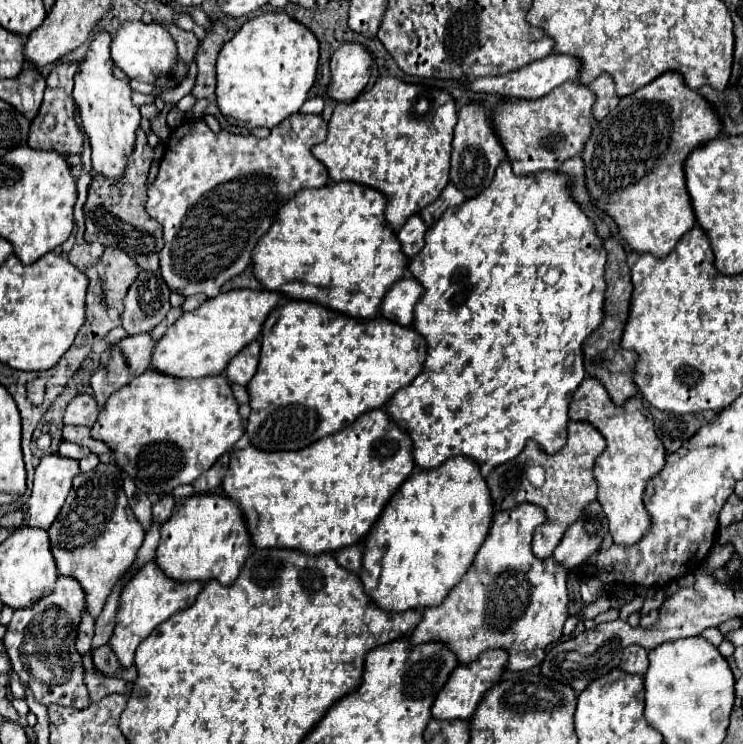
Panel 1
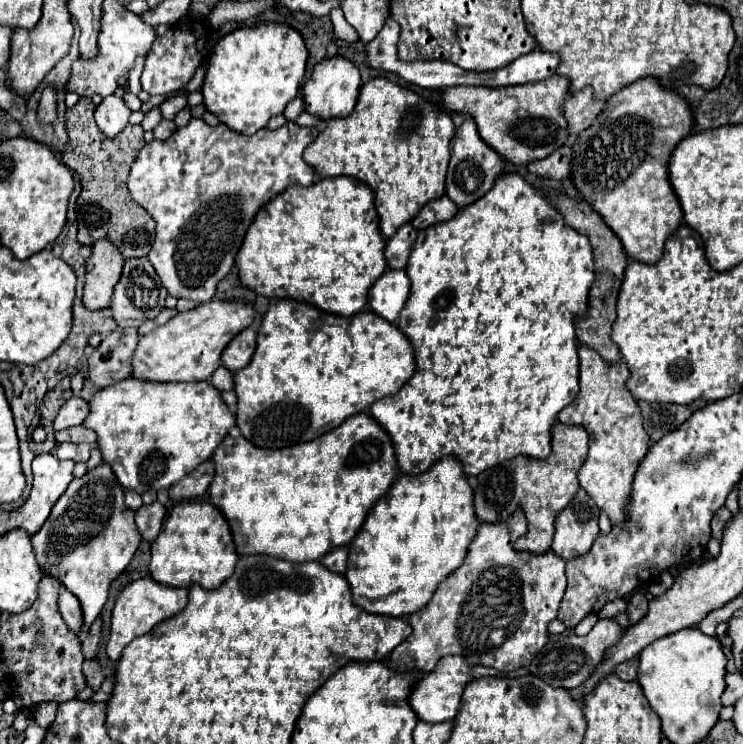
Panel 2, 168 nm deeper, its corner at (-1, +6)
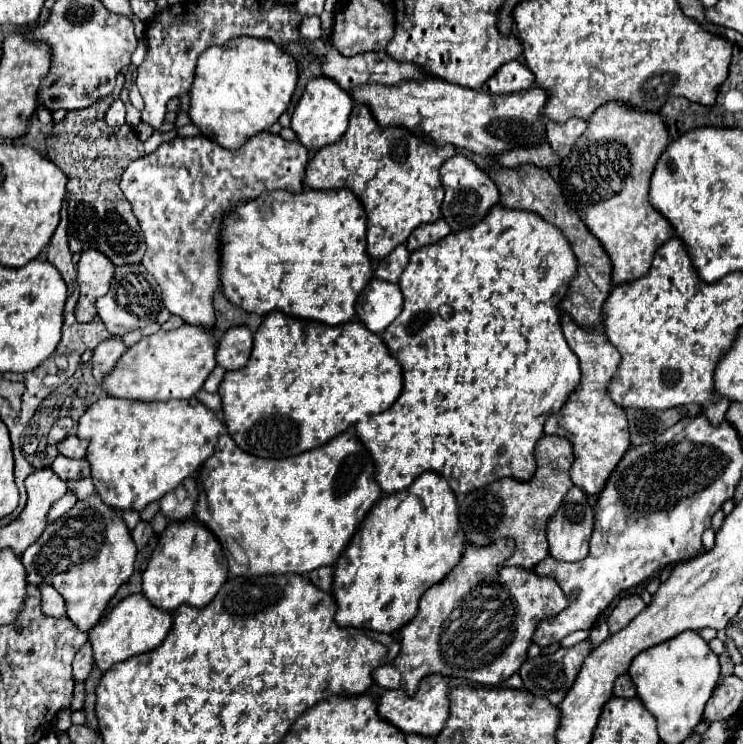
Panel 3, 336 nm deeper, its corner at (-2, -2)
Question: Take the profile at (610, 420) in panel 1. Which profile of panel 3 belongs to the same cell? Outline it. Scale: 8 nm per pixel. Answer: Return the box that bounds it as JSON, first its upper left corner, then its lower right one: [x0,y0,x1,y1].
[545,313,631,495]

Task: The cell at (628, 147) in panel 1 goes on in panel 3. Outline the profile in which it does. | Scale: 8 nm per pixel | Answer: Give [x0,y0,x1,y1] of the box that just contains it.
[561,103,673,285]

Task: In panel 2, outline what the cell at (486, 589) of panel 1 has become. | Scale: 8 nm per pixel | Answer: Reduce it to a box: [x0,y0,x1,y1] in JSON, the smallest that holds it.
[390,509,566,673]

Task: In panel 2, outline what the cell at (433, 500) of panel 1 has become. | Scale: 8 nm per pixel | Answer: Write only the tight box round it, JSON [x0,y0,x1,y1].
[346,457,480,617]

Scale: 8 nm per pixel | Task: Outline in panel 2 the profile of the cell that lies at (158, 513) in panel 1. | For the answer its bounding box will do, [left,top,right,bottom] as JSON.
[136,501,166,541]

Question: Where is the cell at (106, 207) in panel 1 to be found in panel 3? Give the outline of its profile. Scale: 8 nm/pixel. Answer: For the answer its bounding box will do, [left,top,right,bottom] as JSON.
[47,93,145,265]

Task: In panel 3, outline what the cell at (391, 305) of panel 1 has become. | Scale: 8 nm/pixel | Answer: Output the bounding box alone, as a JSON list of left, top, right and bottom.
[355,277,403,335]

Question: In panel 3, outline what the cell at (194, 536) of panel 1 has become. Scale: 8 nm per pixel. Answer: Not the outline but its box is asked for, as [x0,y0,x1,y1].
[141,521,227,611]

